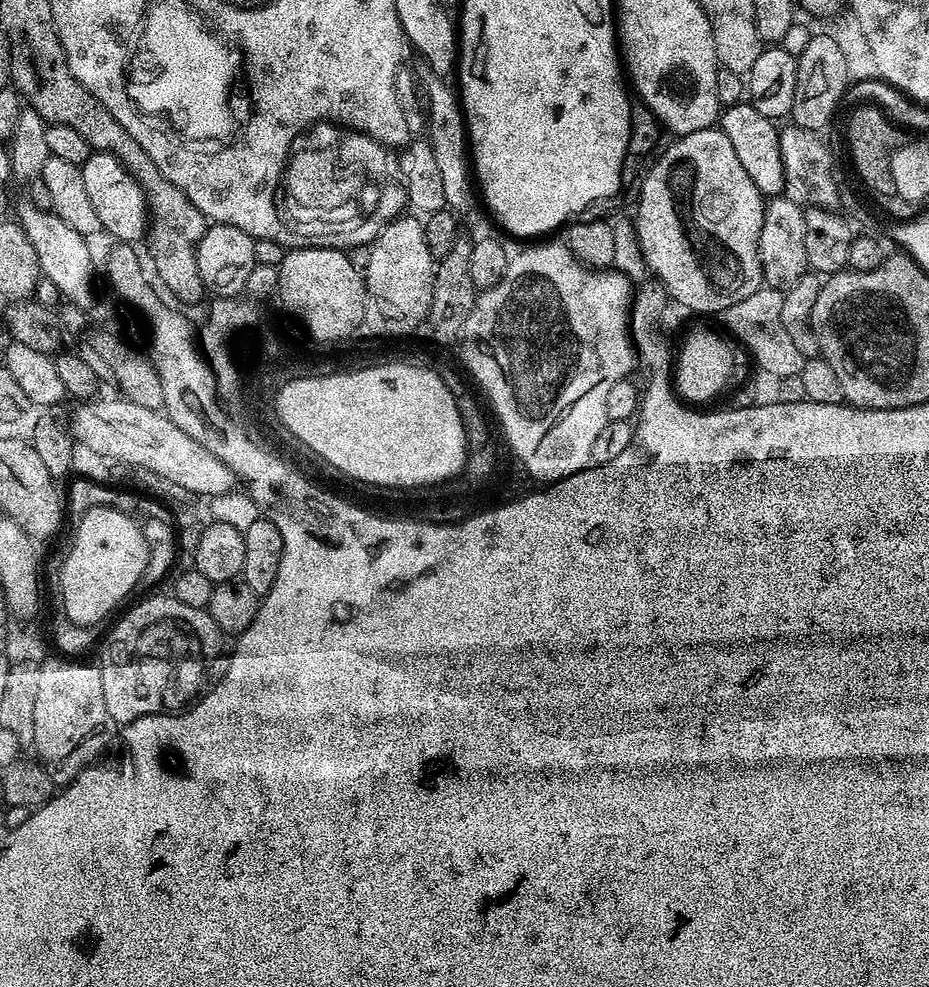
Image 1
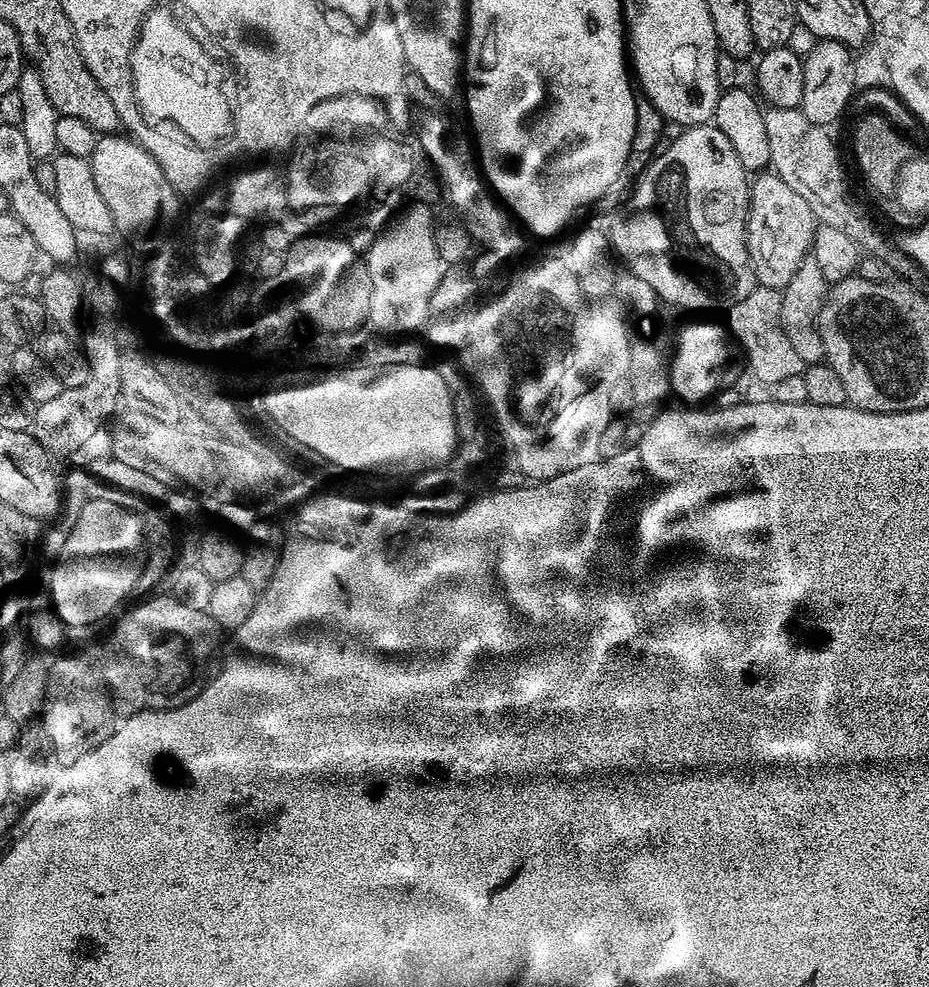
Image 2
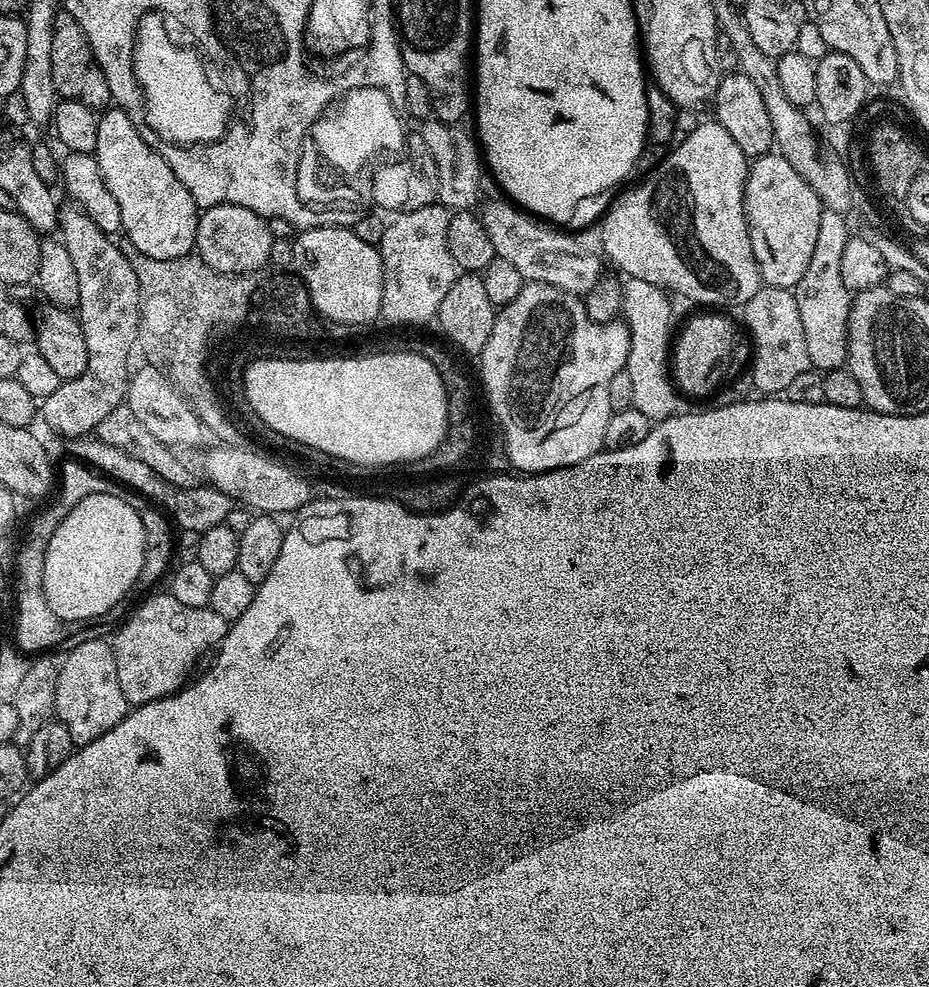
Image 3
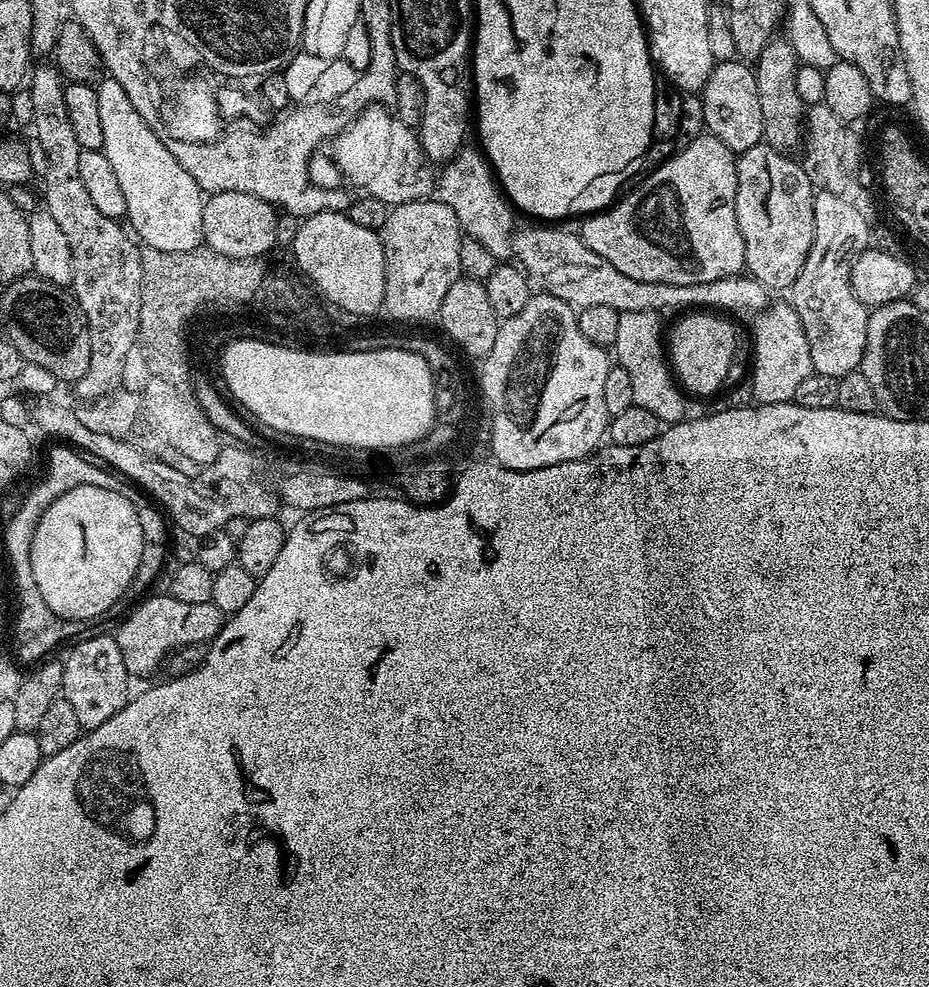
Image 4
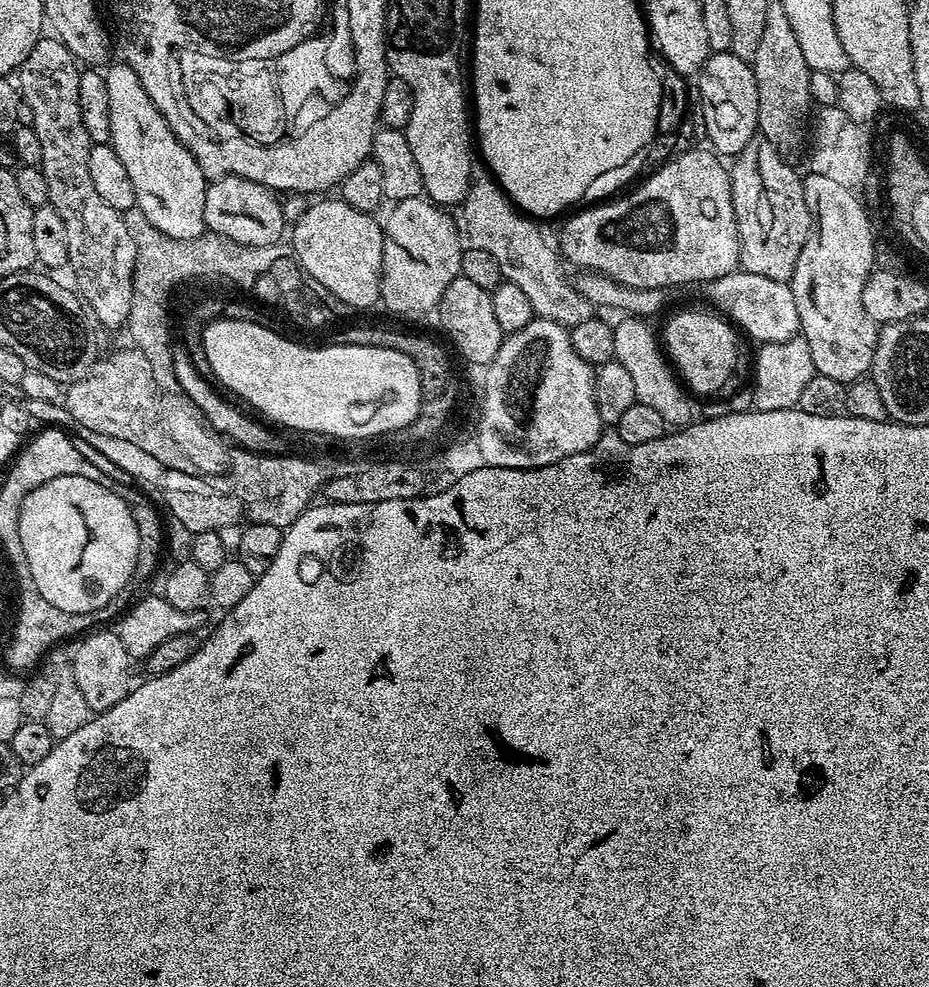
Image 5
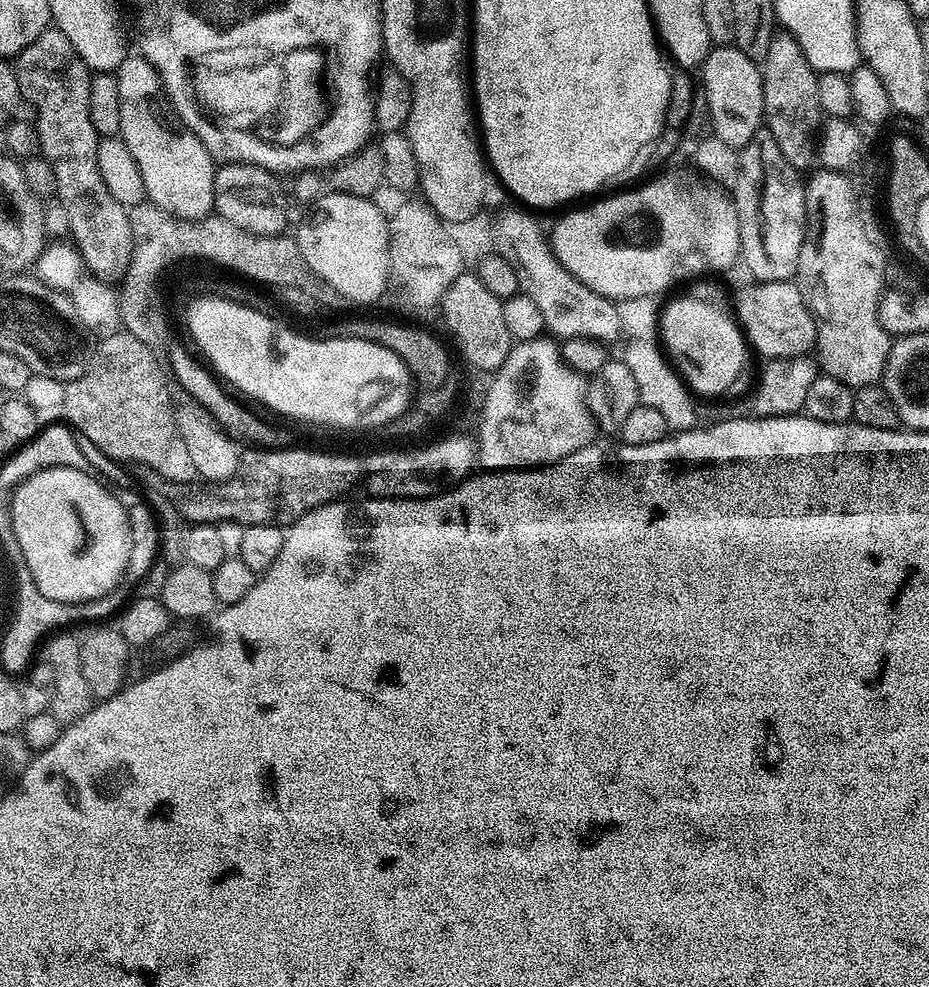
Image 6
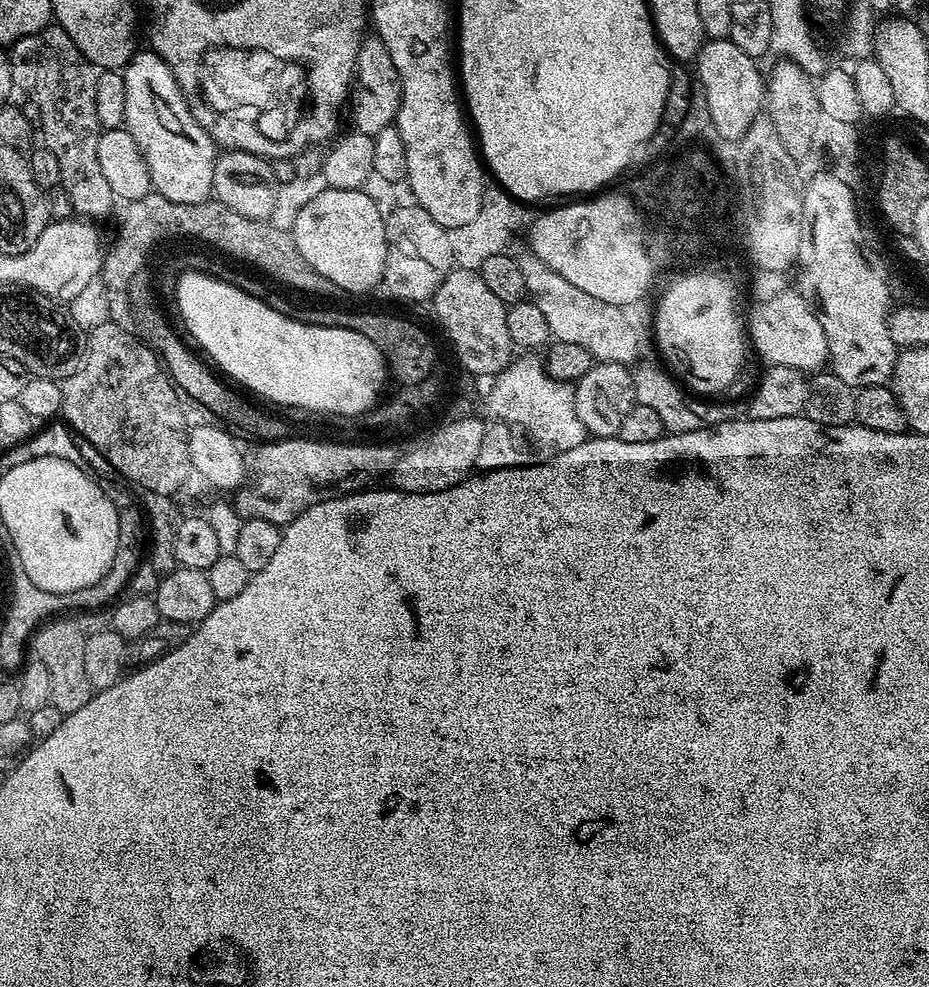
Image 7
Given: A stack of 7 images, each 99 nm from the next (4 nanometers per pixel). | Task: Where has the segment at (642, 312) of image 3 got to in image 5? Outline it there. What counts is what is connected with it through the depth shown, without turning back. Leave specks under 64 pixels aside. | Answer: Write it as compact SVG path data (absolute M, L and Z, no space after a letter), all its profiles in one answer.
M626 316L617 322L614 332L614 358L630 373L635 384L637 403L653 407L662 415L665 425L681 428L687 427L693 421L691 395L681 384L677 373L669 364L661 343L645 319Z

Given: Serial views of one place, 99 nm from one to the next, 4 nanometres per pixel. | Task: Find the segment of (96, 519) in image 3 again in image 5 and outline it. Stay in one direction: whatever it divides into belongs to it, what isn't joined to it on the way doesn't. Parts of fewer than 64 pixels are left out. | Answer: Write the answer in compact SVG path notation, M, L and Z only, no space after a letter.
M63 476L46 482L46 486L38 486L38 490L22 502L18 534L22 538L24 559L30 566L30 578L34 578L34 586L38 586L38 594L42 594L46 602L70 614L86 614L105 608L119 592L129 587L128 583L133 583L136 574L140 535L132 504L105 484L81 476Z

